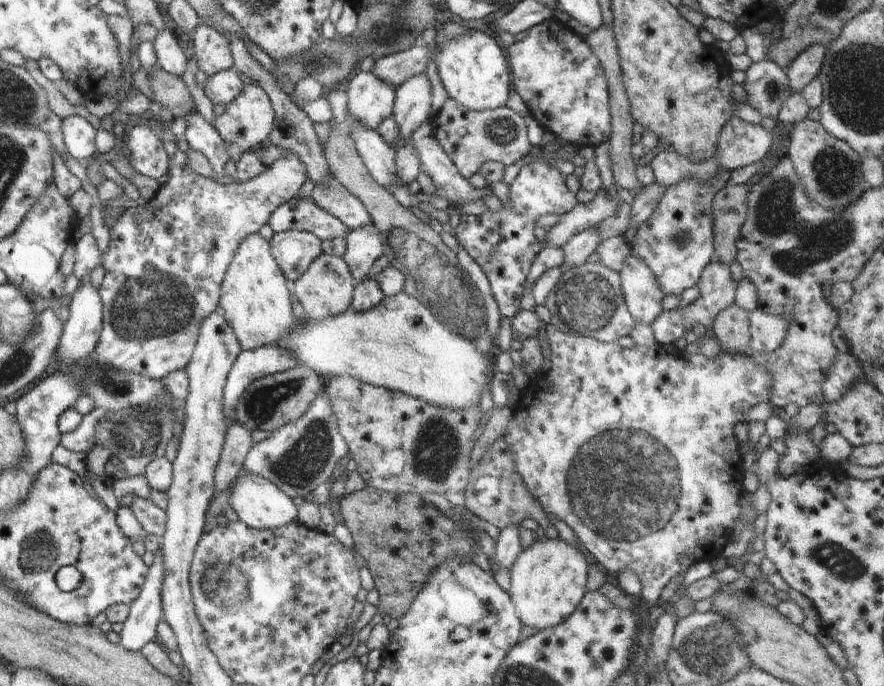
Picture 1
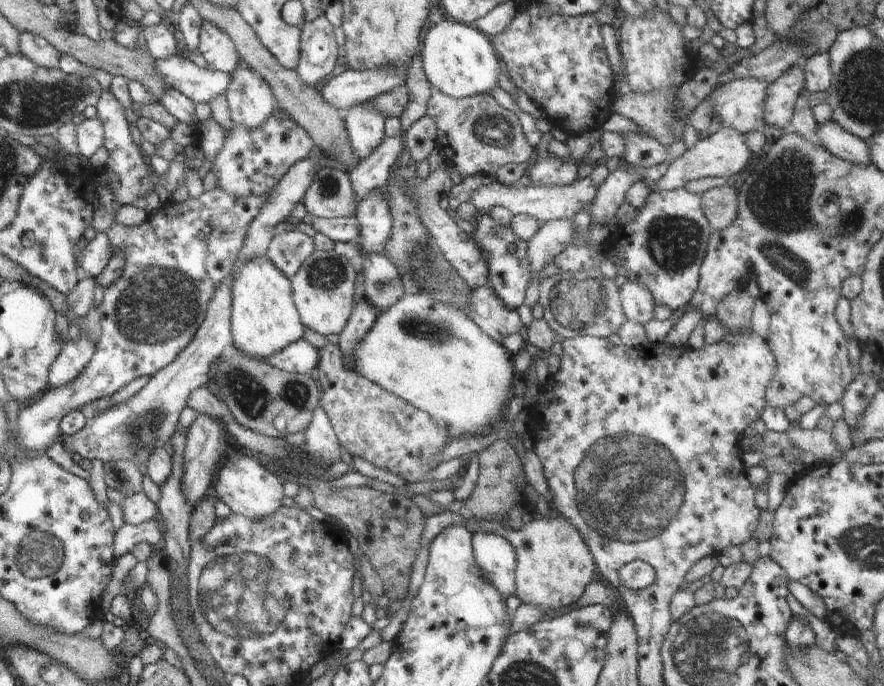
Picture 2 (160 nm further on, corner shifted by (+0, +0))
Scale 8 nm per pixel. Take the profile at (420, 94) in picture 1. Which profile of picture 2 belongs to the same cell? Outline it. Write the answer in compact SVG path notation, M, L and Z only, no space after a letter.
M404 135L384 137L382 144L370 157L360 161L348 172L355 200L361 201L374 189L384 190L390 167L400 156L404 146Z

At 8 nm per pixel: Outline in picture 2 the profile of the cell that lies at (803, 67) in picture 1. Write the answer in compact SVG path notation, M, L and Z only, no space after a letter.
M801 64L792 67L766 89L763 102L763 119L768 126L790 130L789 124L800 91L805 86Z

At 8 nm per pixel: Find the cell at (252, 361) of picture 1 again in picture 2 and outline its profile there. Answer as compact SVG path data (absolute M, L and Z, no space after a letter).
M300 339L299 341L293 342L283 348L282 351L278 351L267 359L262 359L266 361L269 365L279 368L280 370L289 373L302 373L303 375L310 375L311 372L316 368L319 363L319 349L308 343L305 339Z

